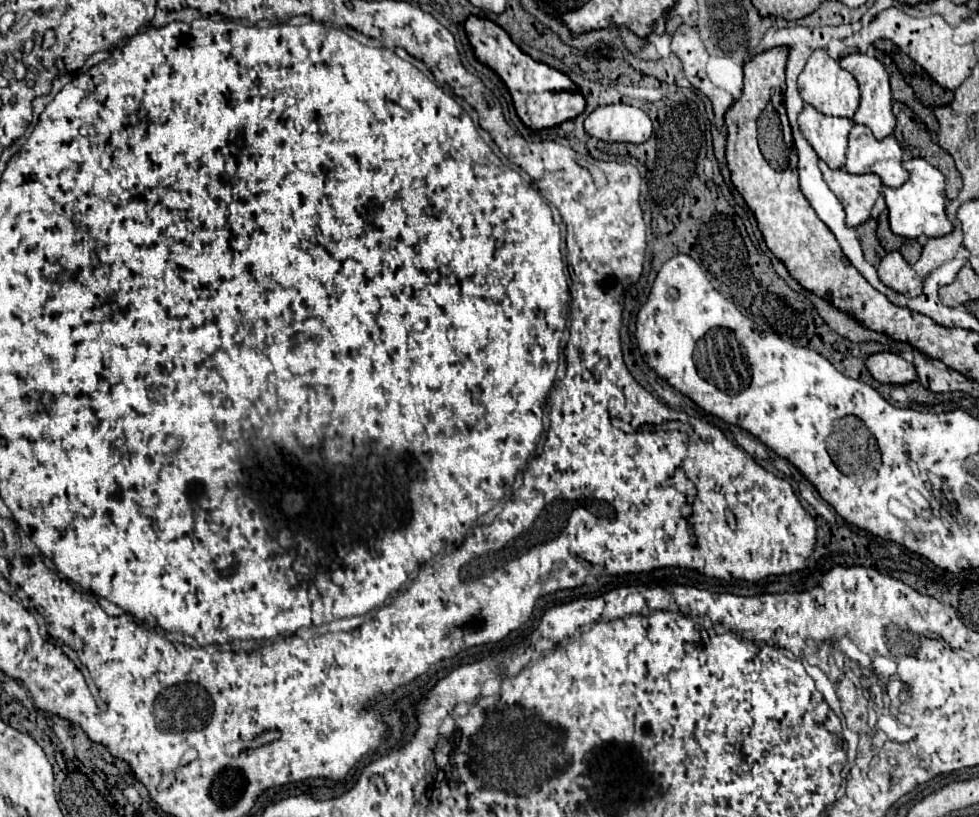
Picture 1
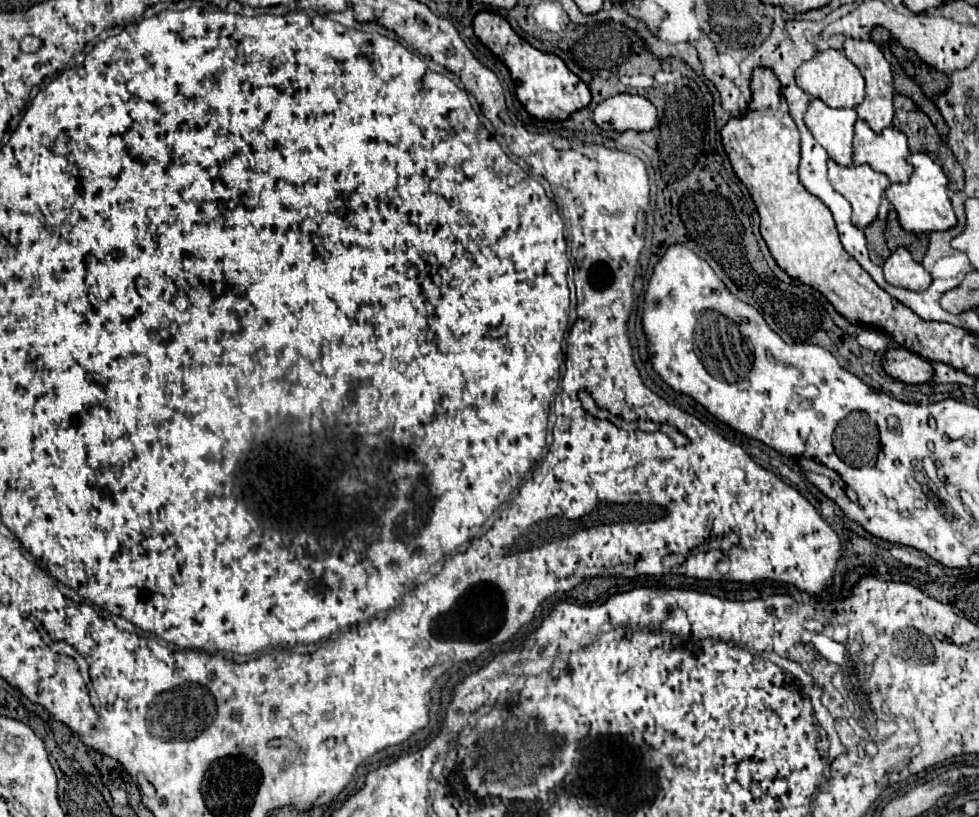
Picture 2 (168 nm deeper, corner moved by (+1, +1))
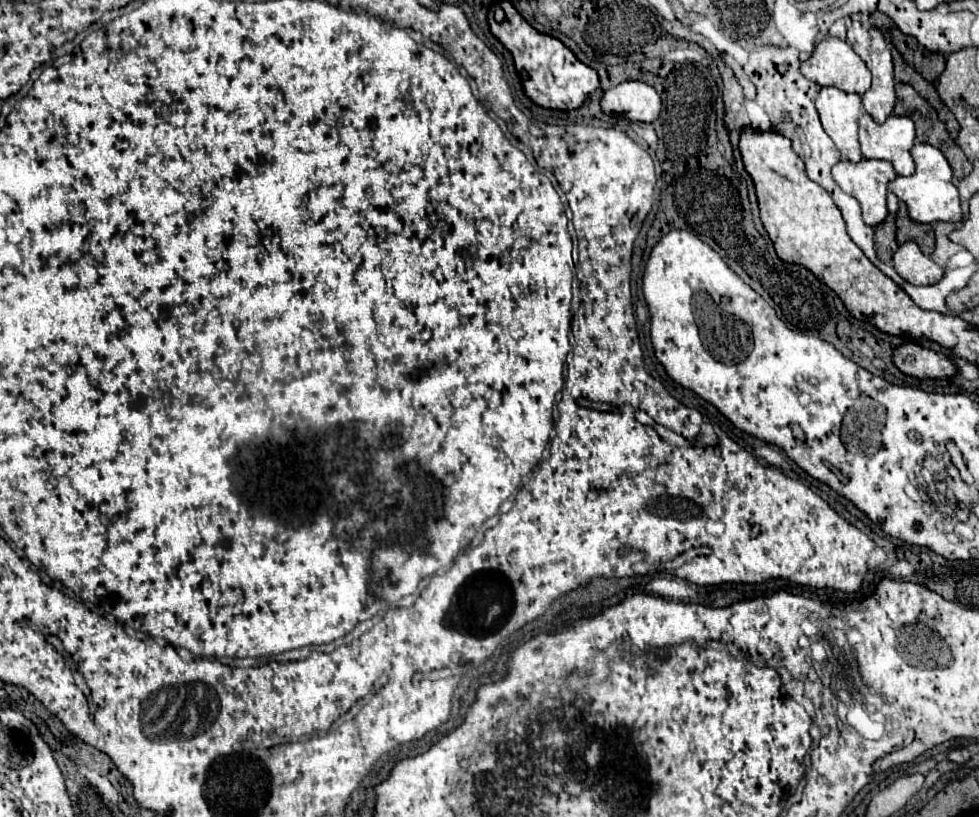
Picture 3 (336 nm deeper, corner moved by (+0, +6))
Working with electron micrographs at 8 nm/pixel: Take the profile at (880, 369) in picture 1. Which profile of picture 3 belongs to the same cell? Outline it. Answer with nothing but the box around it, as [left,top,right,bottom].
[893,343,957,379]

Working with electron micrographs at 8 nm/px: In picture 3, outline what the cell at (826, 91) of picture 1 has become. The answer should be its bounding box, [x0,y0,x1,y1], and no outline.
[801,37,871,95]

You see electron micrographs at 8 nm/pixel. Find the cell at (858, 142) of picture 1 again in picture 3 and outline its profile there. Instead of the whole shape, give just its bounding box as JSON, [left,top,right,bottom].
[859,113,915,175]

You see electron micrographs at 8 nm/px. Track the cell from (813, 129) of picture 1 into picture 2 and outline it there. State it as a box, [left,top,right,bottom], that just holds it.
[804,98,856,164]

